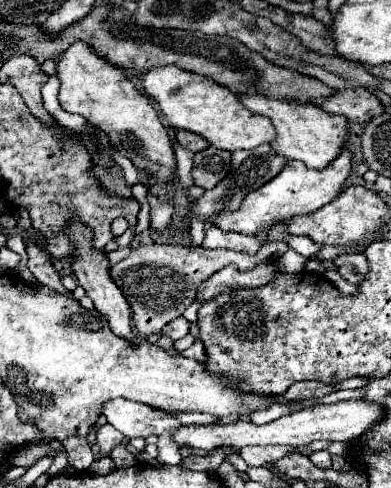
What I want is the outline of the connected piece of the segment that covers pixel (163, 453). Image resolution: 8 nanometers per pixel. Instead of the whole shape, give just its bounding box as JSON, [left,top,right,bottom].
[156,430,182,465]

